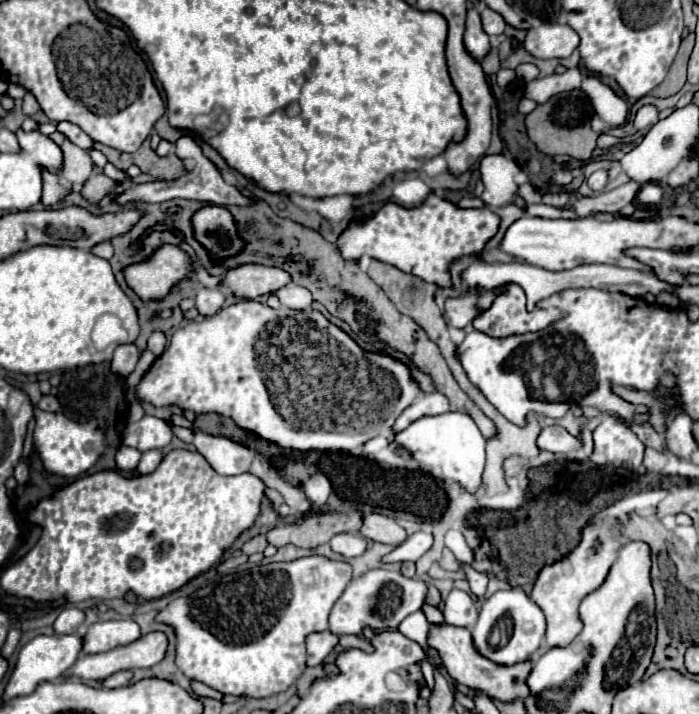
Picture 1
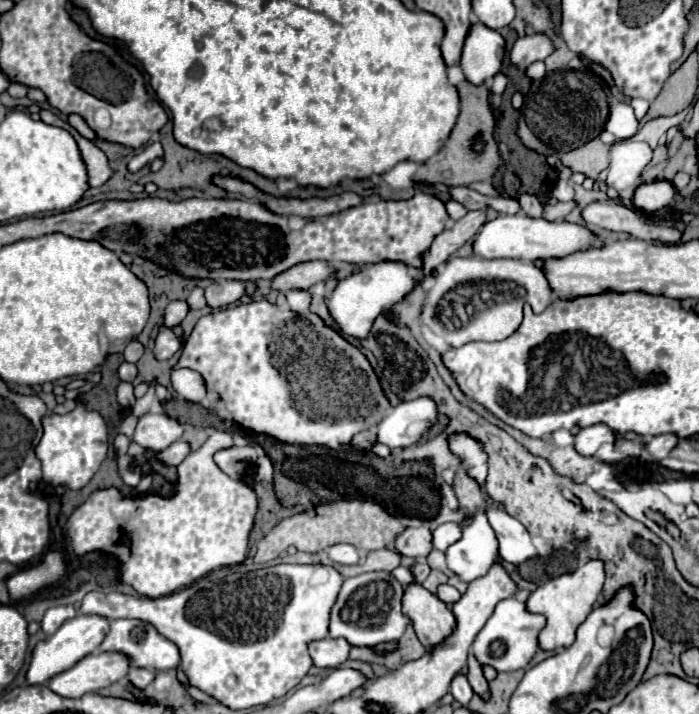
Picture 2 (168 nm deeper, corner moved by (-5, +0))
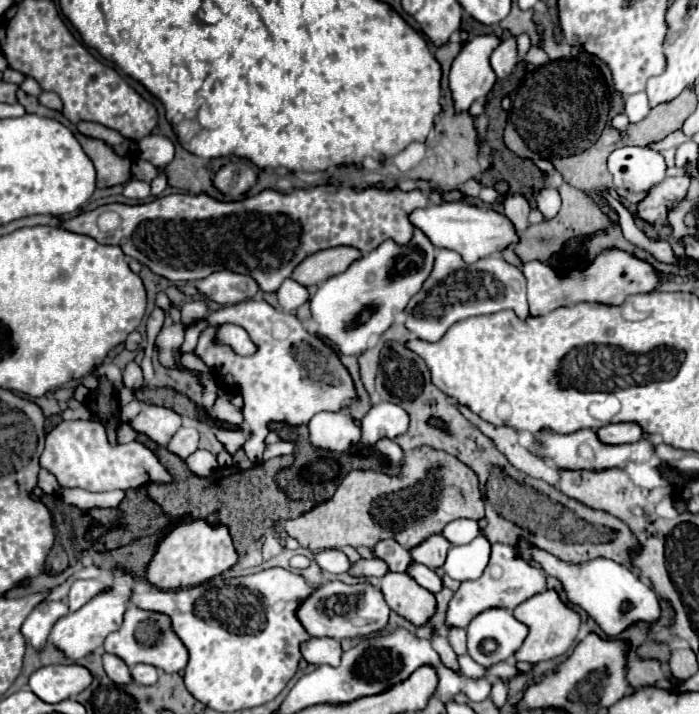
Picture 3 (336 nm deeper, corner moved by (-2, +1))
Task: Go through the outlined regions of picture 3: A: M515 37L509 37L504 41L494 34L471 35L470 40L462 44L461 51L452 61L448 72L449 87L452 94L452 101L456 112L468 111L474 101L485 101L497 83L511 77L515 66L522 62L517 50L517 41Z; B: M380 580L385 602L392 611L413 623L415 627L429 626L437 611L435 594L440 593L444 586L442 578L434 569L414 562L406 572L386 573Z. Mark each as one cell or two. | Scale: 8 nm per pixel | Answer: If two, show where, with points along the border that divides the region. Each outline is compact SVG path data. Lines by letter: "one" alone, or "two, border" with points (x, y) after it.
A: two, border (502, 40), (489, 57), (489, 64), (499, 81)
B: two, border (405, 572), (422, 587), (434, 594)

